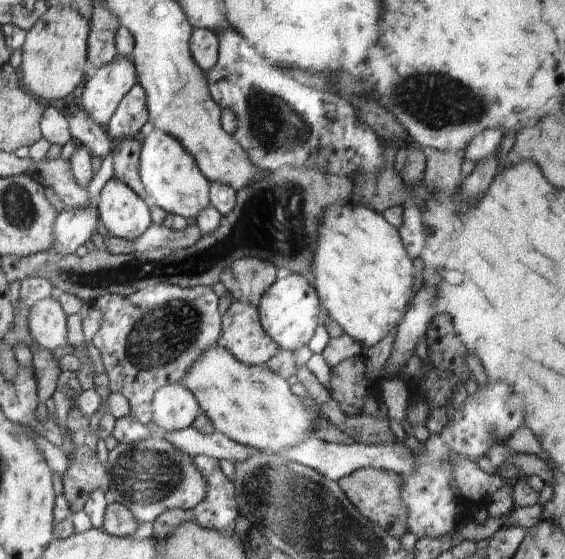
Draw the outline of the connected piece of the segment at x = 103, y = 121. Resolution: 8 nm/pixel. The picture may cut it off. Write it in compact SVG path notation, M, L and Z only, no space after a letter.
M116 57L86 81L82 109L100 126L107 125L119 102L137 82L131 58Z

